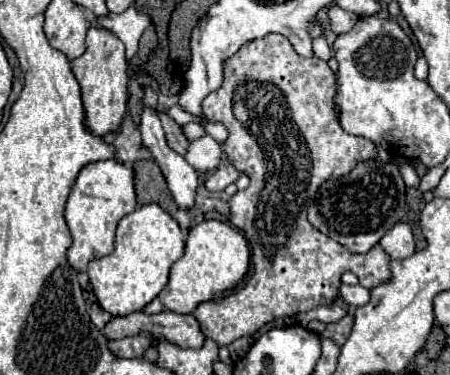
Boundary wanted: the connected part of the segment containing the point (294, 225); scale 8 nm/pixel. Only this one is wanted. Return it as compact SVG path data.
M251 41L243 45L233 57L223 63L221 87L209 93L201 105L205 119L211 123L221 123L229 131L229 137L225 141L227 163L251 179L251 185L245 191L237 191L229 199L229 223L245 233L251 251L255 251L255 273L239 291L233 291L217 303L201 303L193 313L199 319L205 337L213 339L219 347L231 345L239 337L253 335L275 317L293 317L313 307L329 305L339 297L341 275L345 271L355 273L359 283L367 289L391 281L391 257L383 251L381 245L375 245L365 255L355 255L317 231L307 221L307 203L311 197L315 197L319 185L331 177L347 175L347 171L351 171L359 159L375 159L375 145L365 137L355 137L343 131L335 111L335 77L325 61L317 57L303 59L301 55L295 55L291 43L287 41L279 41L279 57L271 57L273 53L275 51L263 41Z

